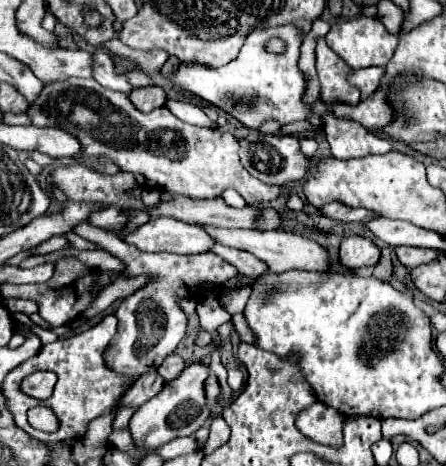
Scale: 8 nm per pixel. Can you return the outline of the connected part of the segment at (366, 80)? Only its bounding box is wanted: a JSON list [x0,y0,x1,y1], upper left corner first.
[349,67,385,97]

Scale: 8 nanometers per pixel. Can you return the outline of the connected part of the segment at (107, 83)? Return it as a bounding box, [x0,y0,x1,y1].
[93,47,131,93]

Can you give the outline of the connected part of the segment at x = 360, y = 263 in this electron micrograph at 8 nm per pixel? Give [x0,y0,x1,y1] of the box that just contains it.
[339,235,379,273]

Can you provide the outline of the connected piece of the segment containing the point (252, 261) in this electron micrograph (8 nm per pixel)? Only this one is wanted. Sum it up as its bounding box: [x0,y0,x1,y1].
[211,245,267,277]

